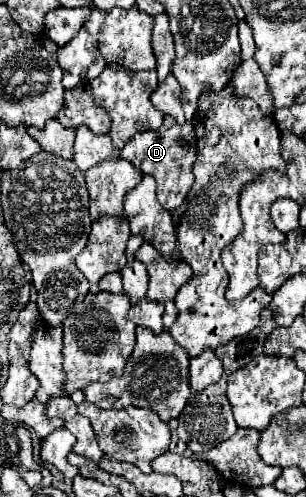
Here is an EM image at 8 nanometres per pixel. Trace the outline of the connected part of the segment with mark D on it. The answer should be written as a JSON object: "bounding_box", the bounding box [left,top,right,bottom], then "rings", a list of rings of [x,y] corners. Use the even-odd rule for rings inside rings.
{"bounding_box":[120,116,196,210],"rings":[[[166,116],[162,126],[154,132],[140,132],[136,134],[122,150],[120,150],[120,158],[130,160],[140,172],[154,176],[156,180],[156,196],[158,202],[166,208],[166,210],[178,210],[180,204],[184,202],[186,194],[190,192],[192,184],[194,184],[194,174],[192,174],[192,164],[196,158],[196,138],[194,138],[194,128],[190,122],[186,124],[176,124],[174,118]],[[180,140],[188,140],[190,148],[180,146]]]}

